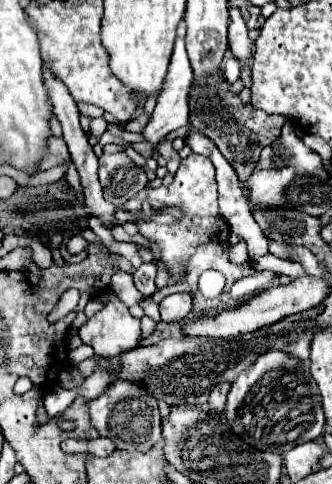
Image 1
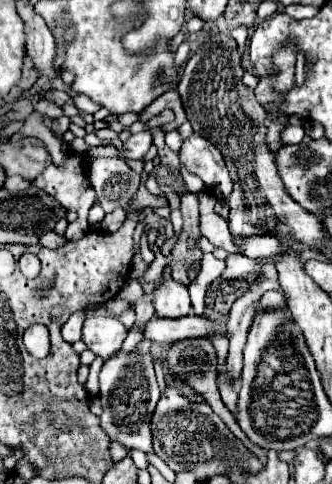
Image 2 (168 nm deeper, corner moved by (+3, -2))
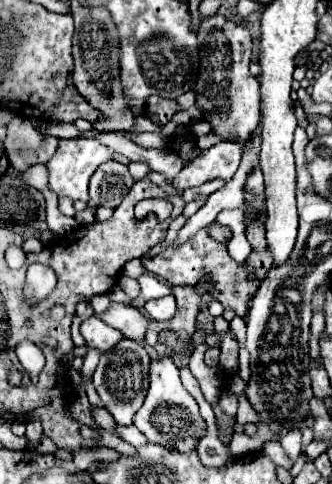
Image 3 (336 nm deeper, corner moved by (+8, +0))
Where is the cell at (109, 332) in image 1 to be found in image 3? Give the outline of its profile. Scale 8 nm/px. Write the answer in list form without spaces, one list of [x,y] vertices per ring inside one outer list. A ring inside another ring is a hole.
[[[98,315],[84,319],[80,325],[80,333],[86,339],[86,345],[100,353],[112,349],[122,339],[122,335],[114,327],[106,325]]]

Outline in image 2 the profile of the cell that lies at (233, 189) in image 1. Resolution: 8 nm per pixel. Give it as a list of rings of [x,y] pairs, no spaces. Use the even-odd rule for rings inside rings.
[[[201,135],[185,139],[179,151],[179,159],[189,173],[201,177],[205,187],[209,187],[217,199],[227,199],[231,195],[233,181],[229,177],[221,151],[217,151],[211,141]]]

